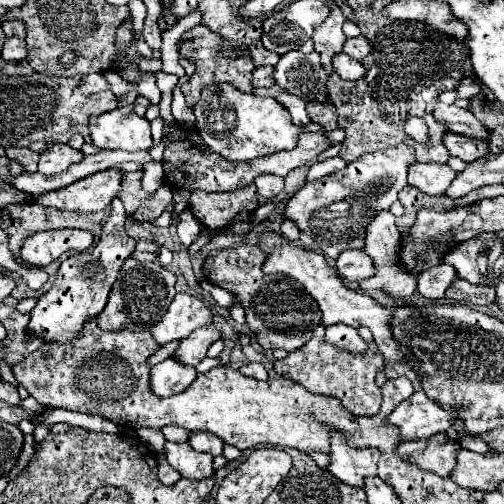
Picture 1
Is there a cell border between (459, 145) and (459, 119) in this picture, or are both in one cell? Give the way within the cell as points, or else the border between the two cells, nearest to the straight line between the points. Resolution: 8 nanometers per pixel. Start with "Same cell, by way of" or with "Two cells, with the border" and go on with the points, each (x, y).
Two cells, with the border (449, 131), (451, 133), (469, 136), (470, 138), (485, 139)

